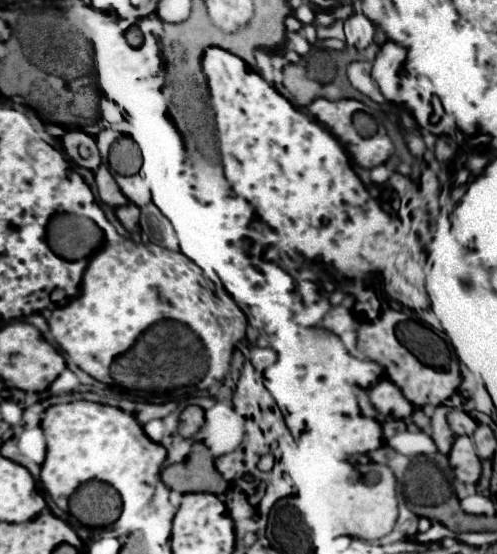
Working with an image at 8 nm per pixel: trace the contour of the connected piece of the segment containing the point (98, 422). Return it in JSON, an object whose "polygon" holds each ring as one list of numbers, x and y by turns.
{"polygon":[[93,401,61,403,45,411,41,429,47,439,41,483,63,511,67,511,69,495,89,479,105,481,121,493,125,509,123,515,147,507,167,453,163,445,145,435,143,427,131,413]]}

